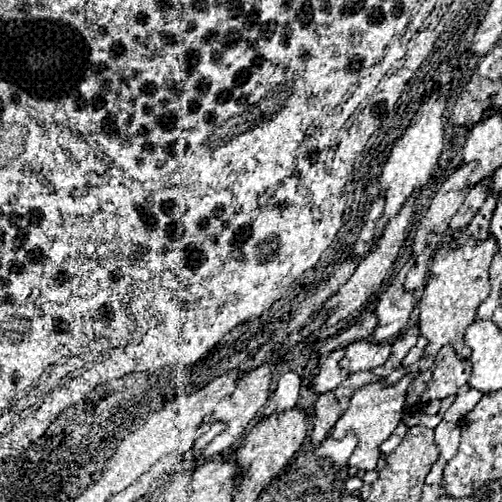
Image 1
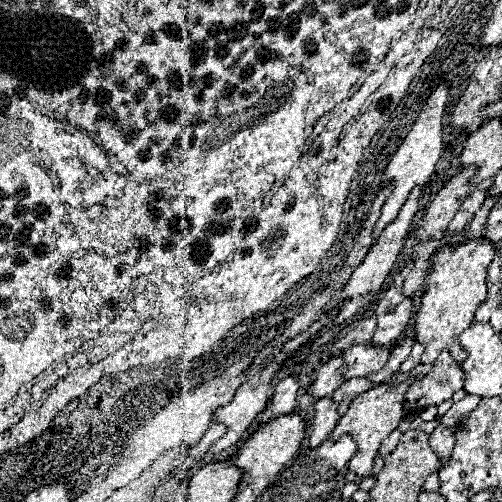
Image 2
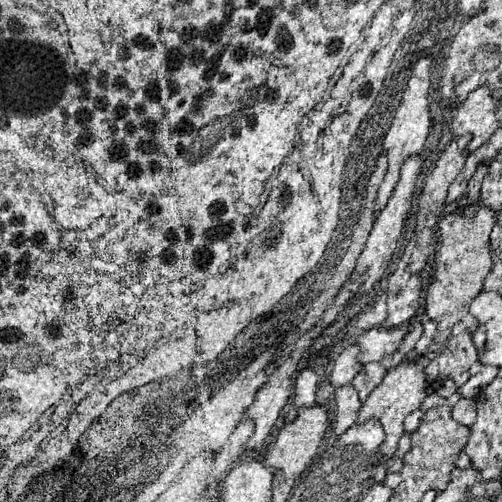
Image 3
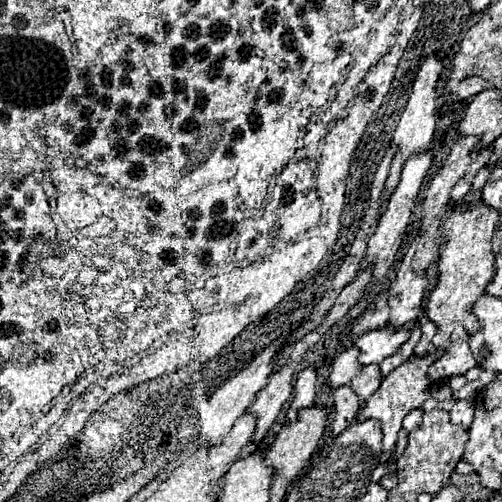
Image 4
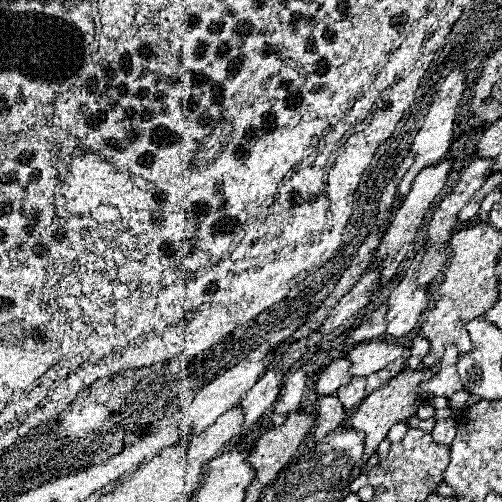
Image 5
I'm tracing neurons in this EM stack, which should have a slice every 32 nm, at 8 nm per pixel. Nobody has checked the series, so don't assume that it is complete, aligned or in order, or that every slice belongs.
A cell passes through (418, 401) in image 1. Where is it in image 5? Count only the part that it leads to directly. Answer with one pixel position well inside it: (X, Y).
(447, 381)

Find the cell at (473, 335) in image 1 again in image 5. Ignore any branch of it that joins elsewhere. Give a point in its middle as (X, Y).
(481, 371)

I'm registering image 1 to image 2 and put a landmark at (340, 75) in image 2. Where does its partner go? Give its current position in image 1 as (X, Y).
(335, 81)

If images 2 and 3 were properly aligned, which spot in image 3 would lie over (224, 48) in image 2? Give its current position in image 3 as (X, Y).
(199, 53)

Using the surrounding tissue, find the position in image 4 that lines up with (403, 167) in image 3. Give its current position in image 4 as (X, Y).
(404, 170)

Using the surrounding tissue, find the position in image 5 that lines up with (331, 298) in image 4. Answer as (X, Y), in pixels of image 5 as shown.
(326, 306)

